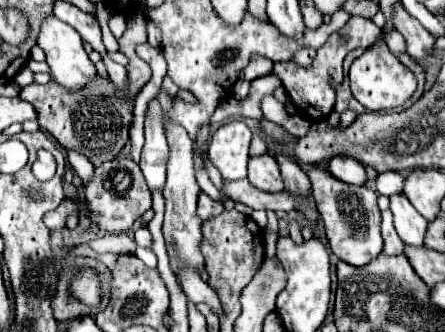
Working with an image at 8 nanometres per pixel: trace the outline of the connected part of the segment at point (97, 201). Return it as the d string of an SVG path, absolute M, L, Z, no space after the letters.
M114 158L108 162L102 162L94 168L94 176L90 182L82 186L84 202L88 206L88 214L92 224L100 232L108 234L122 234L132 228L132 224L152 206L150 190L146 186L146 180L138 168L138 164L130 158Z

